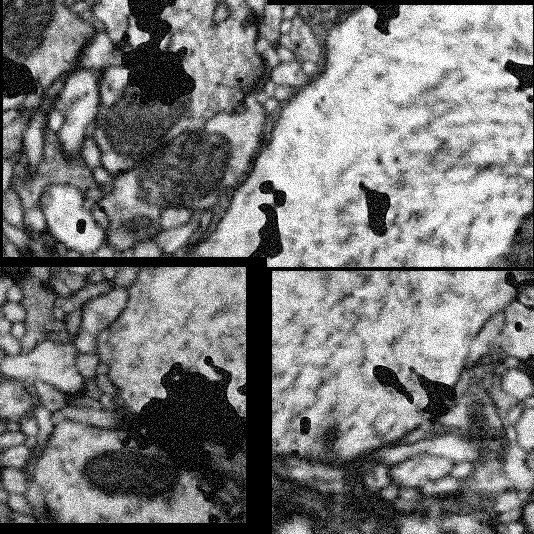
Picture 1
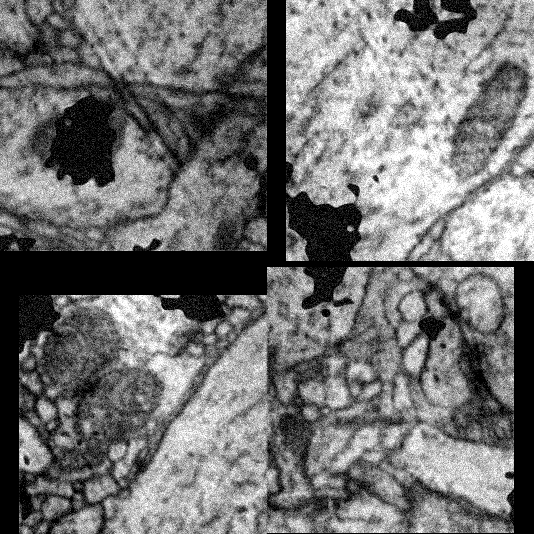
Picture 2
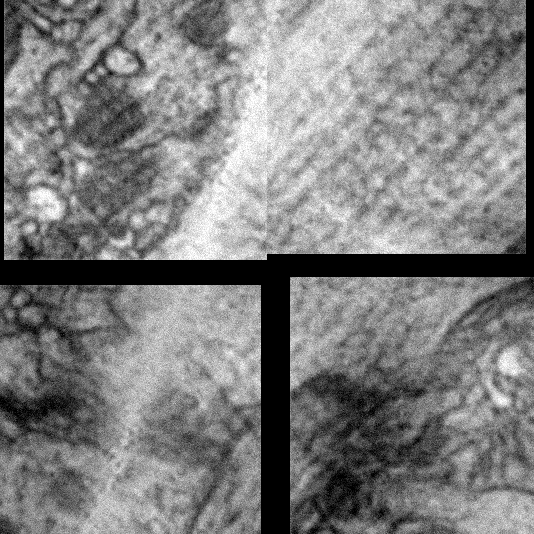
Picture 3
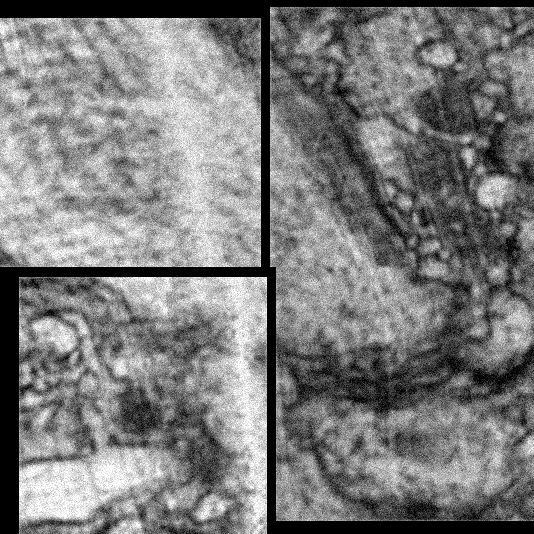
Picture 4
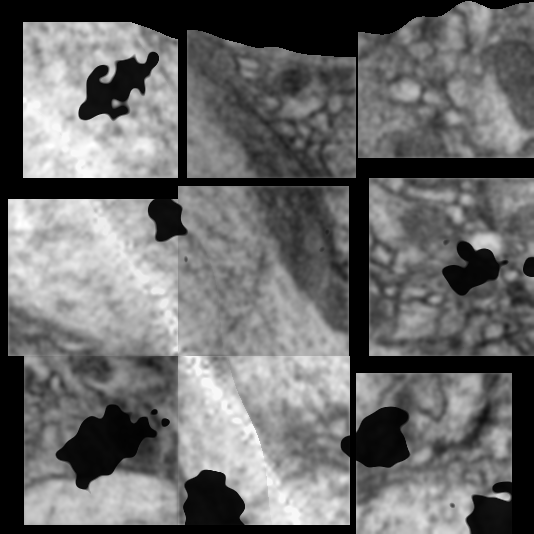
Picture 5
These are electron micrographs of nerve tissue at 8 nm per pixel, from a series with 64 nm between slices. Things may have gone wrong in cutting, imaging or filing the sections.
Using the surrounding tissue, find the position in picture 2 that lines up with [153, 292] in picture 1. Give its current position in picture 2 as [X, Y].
[122, 514]

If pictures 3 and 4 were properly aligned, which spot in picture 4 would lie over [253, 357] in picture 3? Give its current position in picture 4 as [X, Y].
[305, 314]

